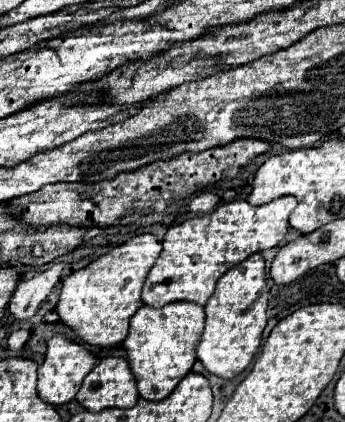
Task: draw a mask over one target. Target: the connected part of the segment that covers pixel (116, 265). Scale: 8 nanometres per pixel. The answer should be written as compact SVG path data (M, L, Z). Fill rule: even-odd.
M140 234L112 248L108 254L90 262L86 268L72 272L62 286L56 312L60 322L76 332L80 340L92 346L120 344L128 334L130 318L142 306L142 284L162 252L162 244L154 234Z

